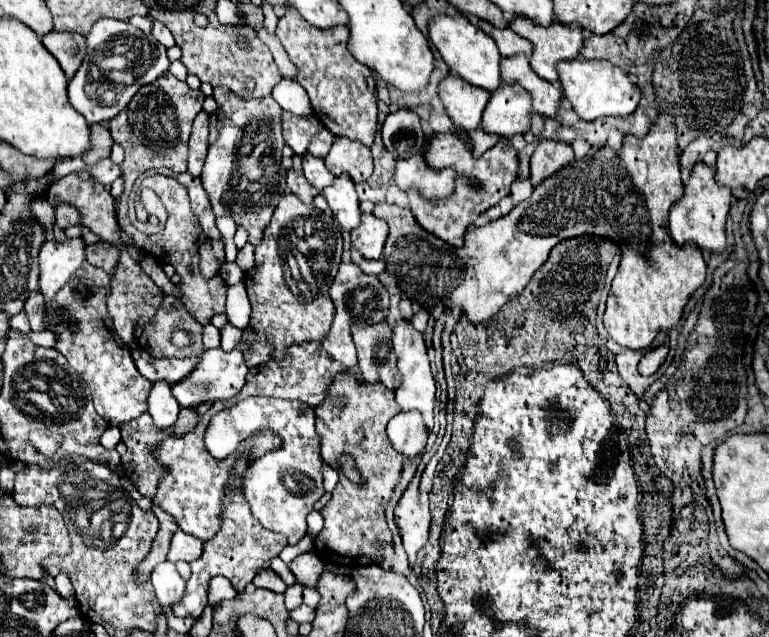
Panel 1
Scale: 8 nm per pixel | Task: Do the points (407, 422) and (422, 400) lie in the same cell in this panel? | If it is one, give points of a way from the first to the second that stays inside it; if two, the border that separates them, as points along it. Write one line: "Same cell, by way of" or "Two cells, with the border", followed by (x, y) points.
Two cells, with the border (401, 410), (403, 412), (411, 412), (411, 410), (418, 410), (422, 414), (426, 427), (429, 430)

